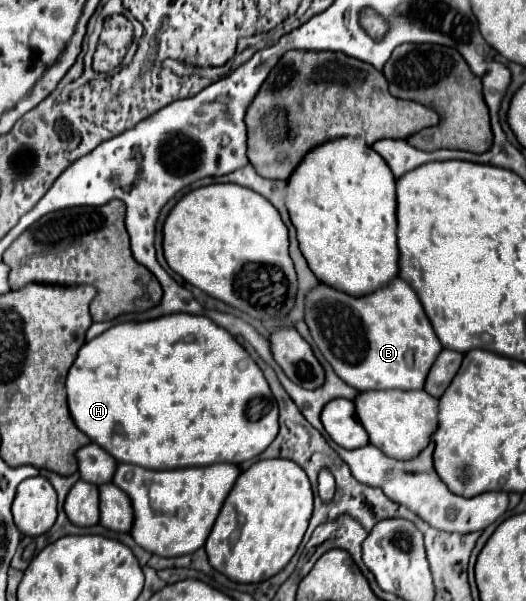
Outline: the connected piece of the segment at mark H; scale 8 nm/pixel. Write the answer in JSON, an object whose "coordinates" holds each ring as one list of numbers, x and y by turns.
{"coordinates":[[171,314,171,316,161,316,161,318,149,320,149,322,127,322,127,324,117,324,113,328,109,328,101,336,93,338,81,346,81,350,67,374,67,396,69,396,71,416,81,432,85,432,103,450,107,450,117,462,135,464,135,466,143,466,143,468,151,468,151,470,209,466,215,462,241,464,241,462,251,460,257,454,261,454,275,440,275,436,279,432,277,400,273,398,263,372,259,370,255,360,249,356,249,352,225,328,217,326,207,316]]}

